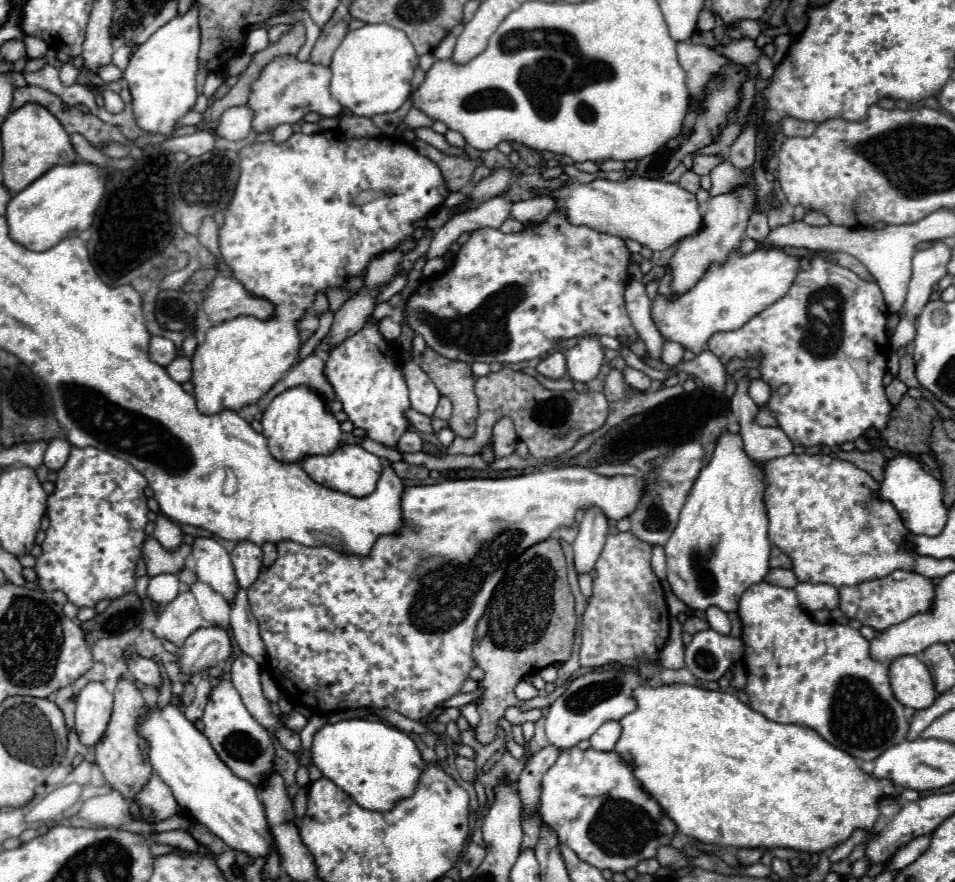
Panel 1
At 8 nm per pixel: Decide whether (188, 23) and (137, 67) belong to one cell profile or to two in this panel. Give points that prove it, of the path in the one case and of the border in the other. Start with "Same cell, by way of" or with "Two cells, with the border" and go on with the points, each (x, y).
Same cell, by way of (173, 38)

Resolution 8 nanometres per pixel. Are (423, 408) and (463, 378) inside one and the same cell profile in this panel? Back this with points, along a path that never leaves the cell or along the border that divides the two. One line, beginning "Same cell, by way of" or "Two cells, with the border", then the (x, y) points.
Two cells, with the border (418, 359), (420, 368), (422, 368), (422, 370), (432, 379), (432, 382), (436, 384), (436, 388), (438, 388), (438, 390), (440, 391), (441, 396)

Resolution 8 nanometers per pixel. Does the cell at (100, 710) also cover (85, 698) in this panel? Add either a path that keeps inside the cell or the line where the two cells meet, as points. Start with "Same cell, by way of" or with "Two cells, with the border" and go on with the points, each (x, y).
Same cell, by way of (100, 703)

